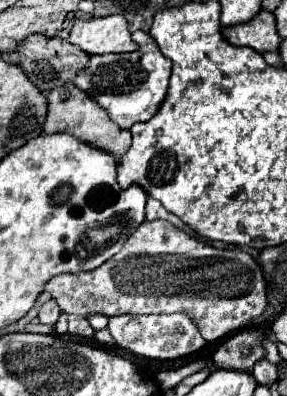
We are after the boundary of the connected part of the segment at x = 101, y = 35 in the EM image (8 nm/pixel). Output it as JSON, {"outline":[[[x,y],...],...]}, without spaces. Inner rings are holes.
{"outline":[[[123,16],[77,20],[69,42],[87,54],[121,54],[135,52],[139,48],[131,40],[131,32]]]}

